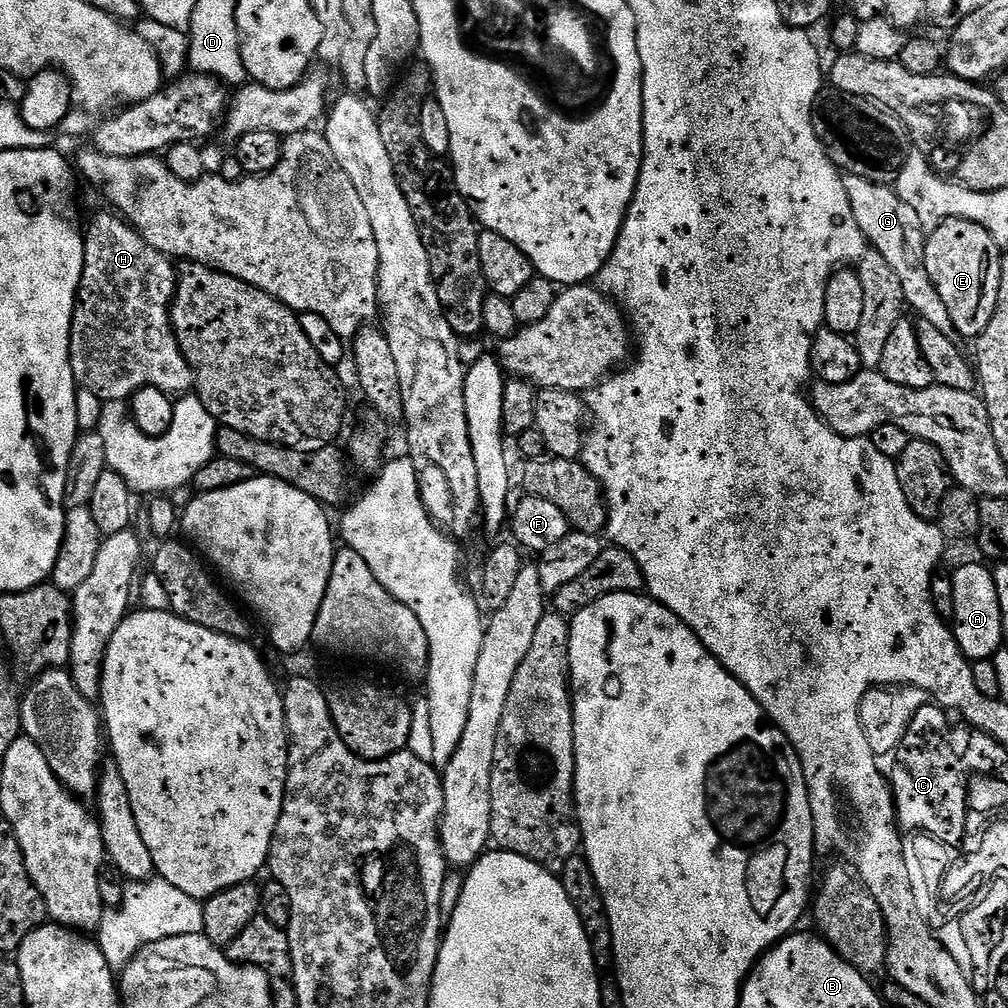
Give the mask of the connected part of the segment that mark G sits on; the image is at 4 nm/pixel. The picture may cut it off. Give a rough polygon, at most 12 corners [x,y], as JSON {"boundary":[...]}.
{"boundary":[[844,176],[854,222],[905,305],[956,336],[926,274],[926,233],[895,187]]}

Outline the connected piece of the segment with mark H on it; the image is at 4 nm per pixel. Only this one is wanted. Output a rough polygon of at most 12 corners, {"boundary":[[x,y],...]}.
{"boundary":[[87,221],[70,362],[102,402],[191,393],[177,269]]}

